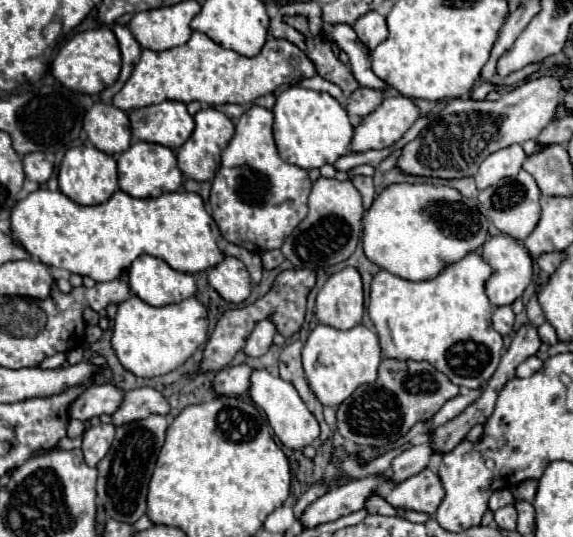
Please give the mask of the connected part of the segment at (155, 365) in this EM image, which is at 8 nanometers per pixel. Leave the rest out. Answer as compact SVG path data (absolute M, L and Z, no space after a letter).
M130 296L118 306L112 346L126 370L136 376L162 376L182 366L200 344L208 339L208 314L204 304L190 296L178 304L154 308L138 296Z

